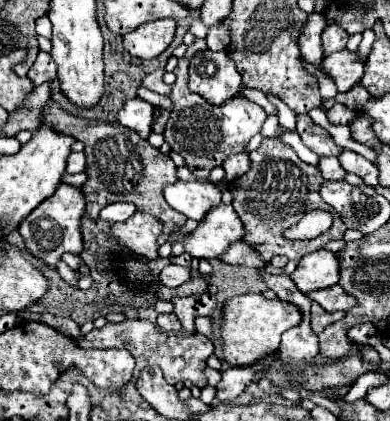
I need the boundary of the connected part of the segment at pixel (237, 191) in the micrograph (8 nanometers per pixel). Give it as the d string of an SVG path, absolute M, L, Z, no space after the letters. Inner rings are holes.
M278 135L266 137L262 145L250 153L250 161L252 161L250 171L244 177L238 177L236 181L230 183L230 191L234 195L232 207L244 221L246 227L244 241L254 245L266 263L276 255L286 255L292 261L300 261L304 255L324 247L326 243L344 237L346 225L340 221L340 215L328 203L322 201L318 193L322 183L322 173L316 167L304 163L290 145L280 141ZM314 209L324 209L332 213L334 217L332 227L312 241L288 241L284 237L284 231L294 223L298 223L302 215Z

